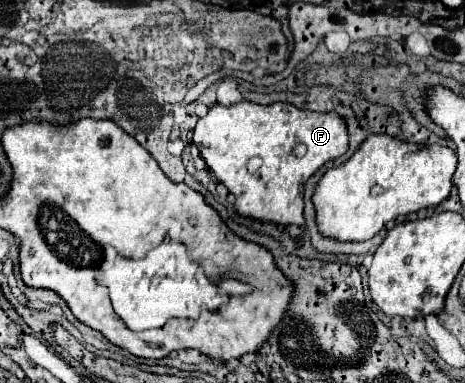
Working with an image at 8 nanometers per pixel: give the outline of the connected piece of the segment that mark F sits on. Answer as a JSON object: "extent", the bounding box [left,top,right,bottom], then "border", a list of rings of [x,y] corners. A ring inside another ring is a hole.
{"extent":[192,101,348,225],"border":[[[240,101],[230,107],[216,103],[210,107],[206,117],[198,119],[192,143],[198,147],[202,159],[212,169],[216,179],[224,183],[232,195],[236,195],[236,209],[240,215],[262,221],[274,221],[280,225],[304,225],[304,183],[326,161],[336,159],[348,151],[346,123],[342,123],[338,115],[302,111],[290,103],[258,105],[250,101]]]}

